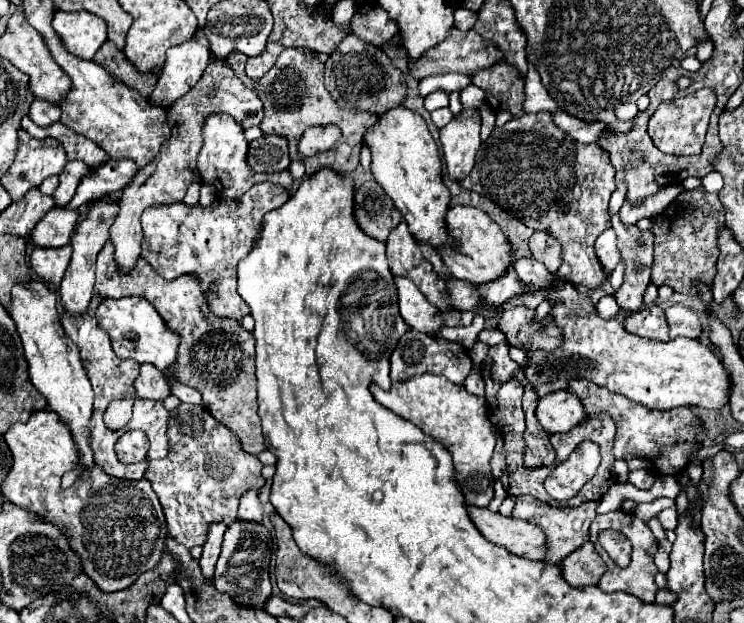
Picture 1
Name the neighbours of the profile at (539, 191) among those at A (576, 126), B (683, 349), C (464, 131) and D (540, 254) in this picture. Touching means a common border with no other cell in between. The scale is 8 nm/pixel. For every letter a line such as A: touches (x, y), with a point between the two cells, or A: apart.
A: touches (559, 127)
B: touches (569, 281)
C: touches (475, 162)
D: touches (558, 243)

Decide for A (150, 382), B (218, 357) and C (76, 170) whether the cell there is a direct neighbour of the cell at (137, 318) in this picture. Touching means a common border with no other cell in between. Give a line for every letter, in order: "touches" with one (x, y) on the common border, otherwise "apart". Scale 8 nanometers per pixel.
A: touches (158, 369)
B: touches (162, 319)
C: apart

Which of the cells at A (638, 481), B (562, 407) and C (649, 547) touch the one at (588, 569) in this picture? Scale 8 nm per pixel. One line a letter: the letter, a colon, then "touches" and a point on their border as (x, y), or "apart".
A: apart
B: apart
C: touches (604, 570)

